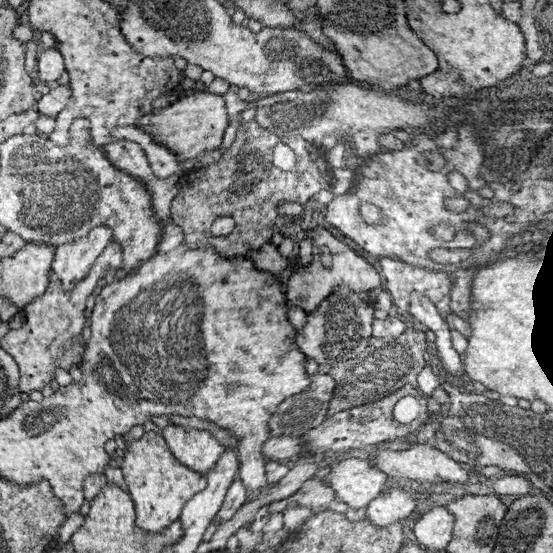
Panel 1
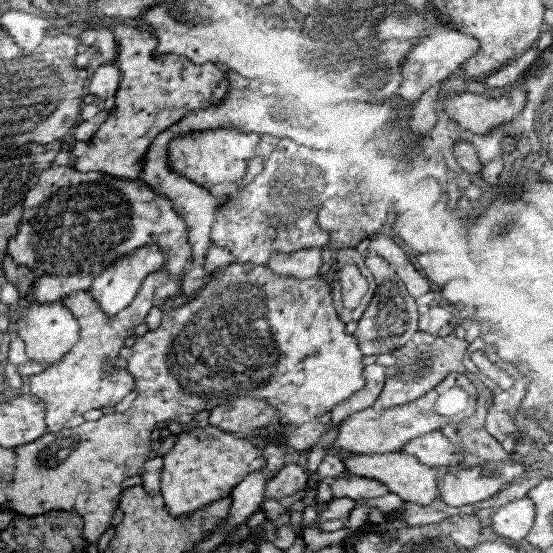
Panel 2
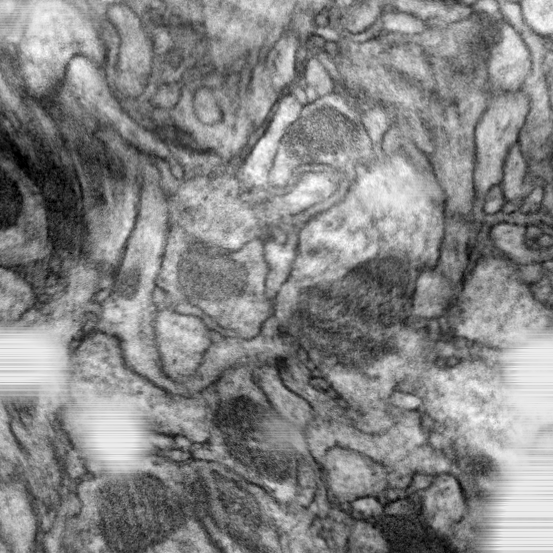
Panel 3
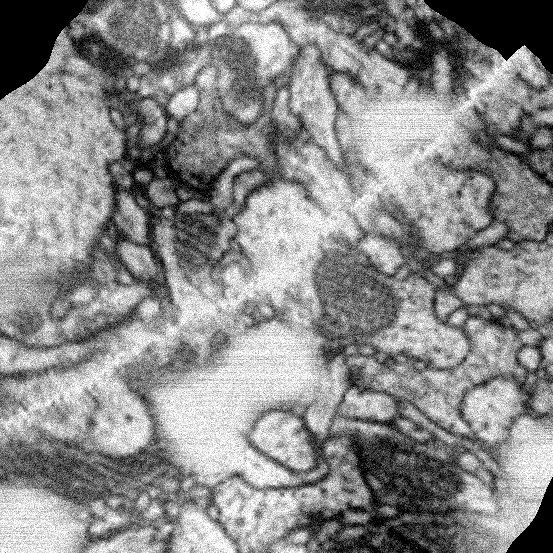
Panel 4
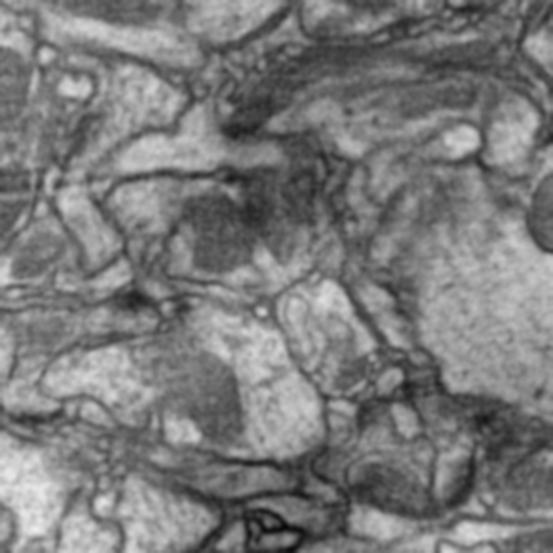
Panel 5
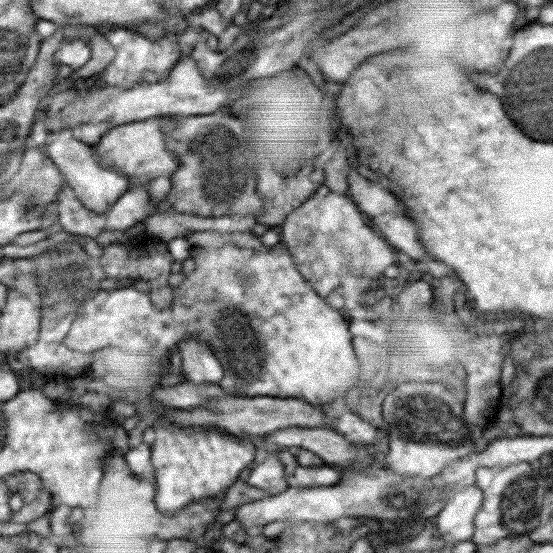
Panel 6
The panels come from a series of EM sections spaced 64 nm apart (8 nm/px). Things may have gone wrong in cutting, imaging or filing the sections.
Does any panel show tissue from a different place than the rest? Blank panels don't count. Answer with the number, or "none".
none

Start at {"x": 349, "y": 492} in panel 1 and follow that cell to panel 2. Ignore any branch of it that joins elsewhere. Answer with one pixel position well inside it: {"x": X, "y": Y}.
{"x": 415, "y": 482}

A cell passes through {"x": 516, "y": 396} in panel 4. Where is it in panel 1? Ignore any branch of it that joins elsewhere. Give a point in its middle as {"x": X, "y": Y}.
{"x": 22, "y": 277}

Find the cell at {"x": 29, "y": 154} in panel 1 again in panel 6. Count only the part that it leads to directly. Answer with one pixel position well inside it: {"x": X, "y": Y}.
{"x": 30, "y": 206}

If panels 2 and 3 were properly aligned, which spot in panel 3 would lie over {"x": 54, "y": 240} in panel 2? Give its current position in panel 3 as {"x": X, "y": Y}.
{"x": 270, "y": 456}

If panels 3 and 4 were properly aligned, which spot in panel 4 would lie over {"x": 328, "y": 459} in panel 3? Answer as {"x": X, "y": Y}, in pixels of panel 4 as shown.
{"x": 458, "y": 421}

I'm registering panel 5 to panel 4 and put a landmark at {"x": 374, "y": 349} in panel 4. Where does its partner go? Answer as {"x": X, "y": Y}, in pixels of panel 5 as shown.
{"x": 134, "y": 335}

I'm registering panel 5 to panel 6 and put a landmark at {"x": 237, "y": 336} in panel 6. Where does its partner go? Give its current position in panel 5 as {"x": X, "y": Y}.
{"x": 221, "y": 400}

